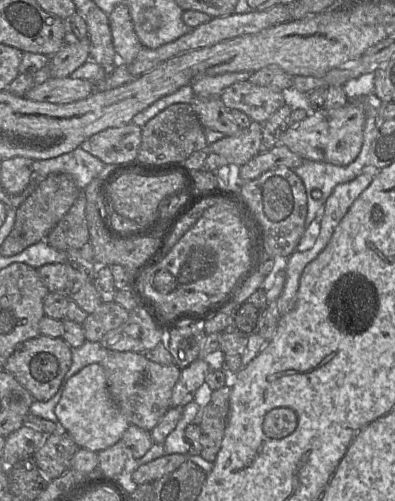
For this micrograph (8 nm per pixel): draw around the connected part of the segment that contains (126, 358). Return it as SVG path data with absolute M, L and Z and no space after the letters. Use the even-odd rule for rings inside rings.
M102 346L102 361L108 391L129 425L151 432L171 407L173 388L181 369L150 361L143 353L113 351Z

